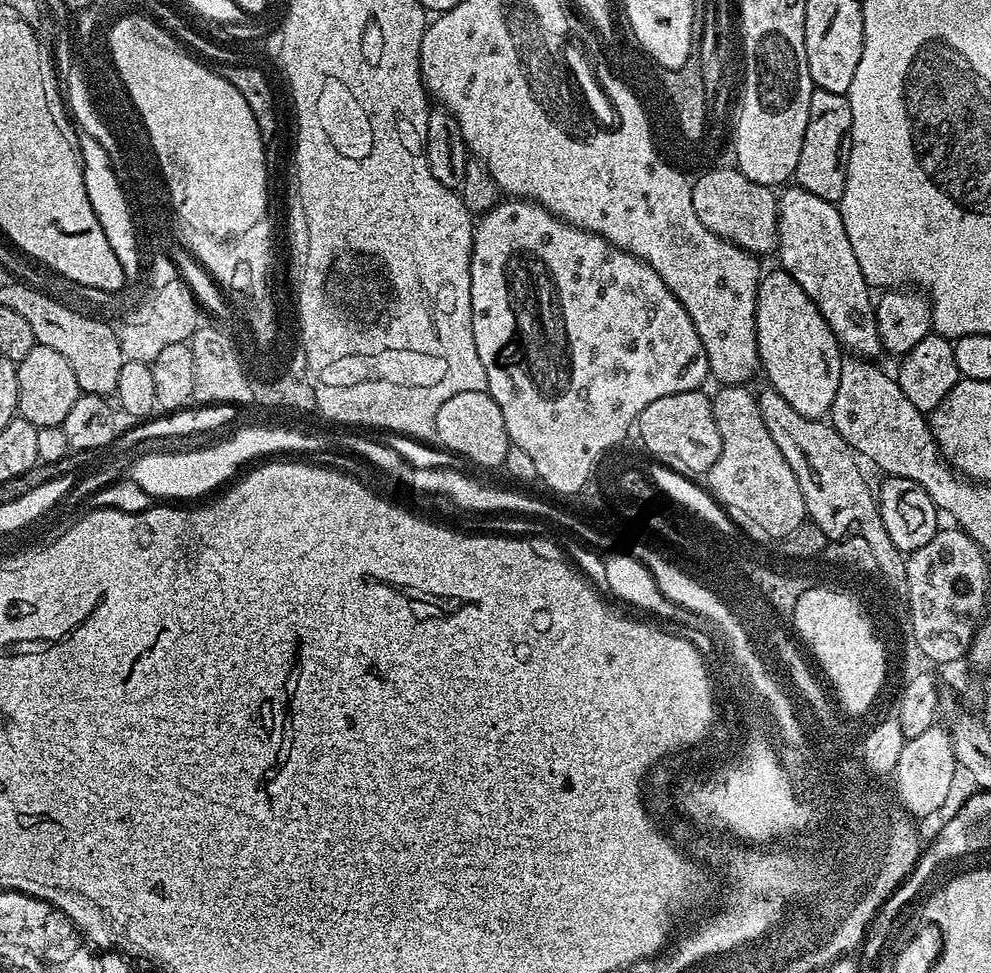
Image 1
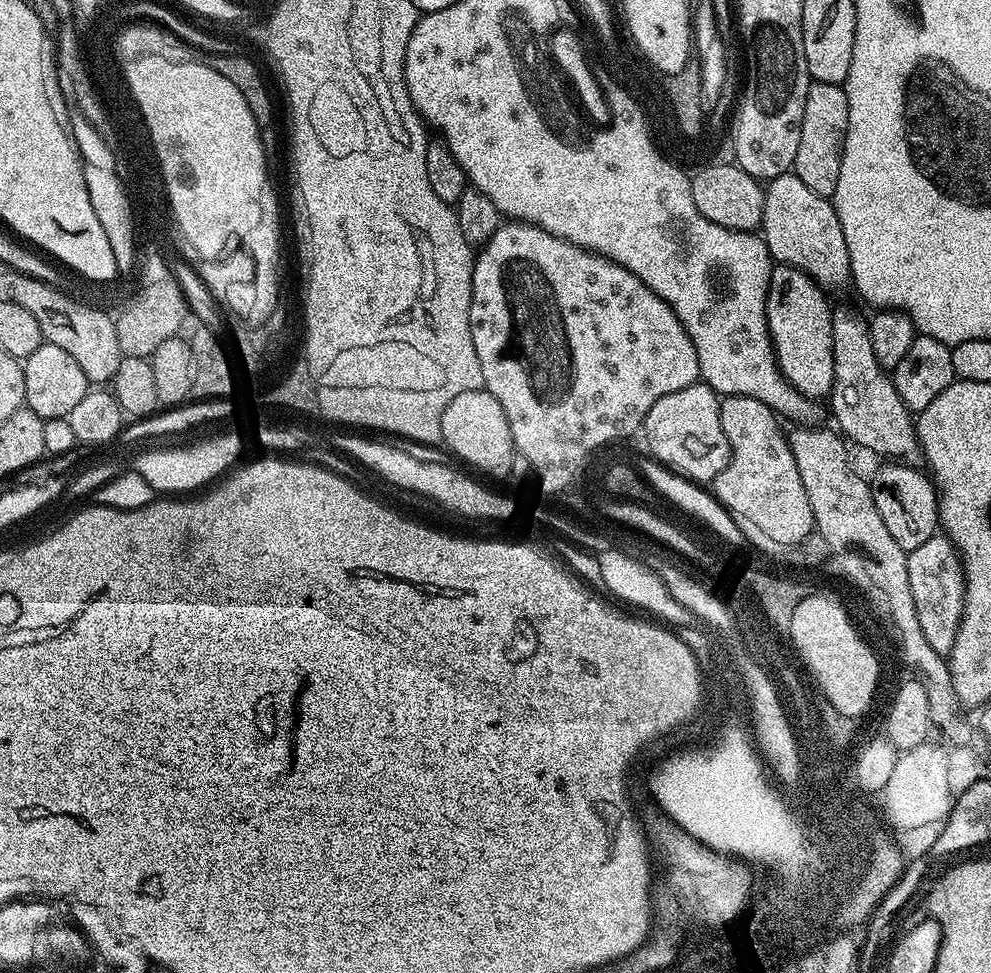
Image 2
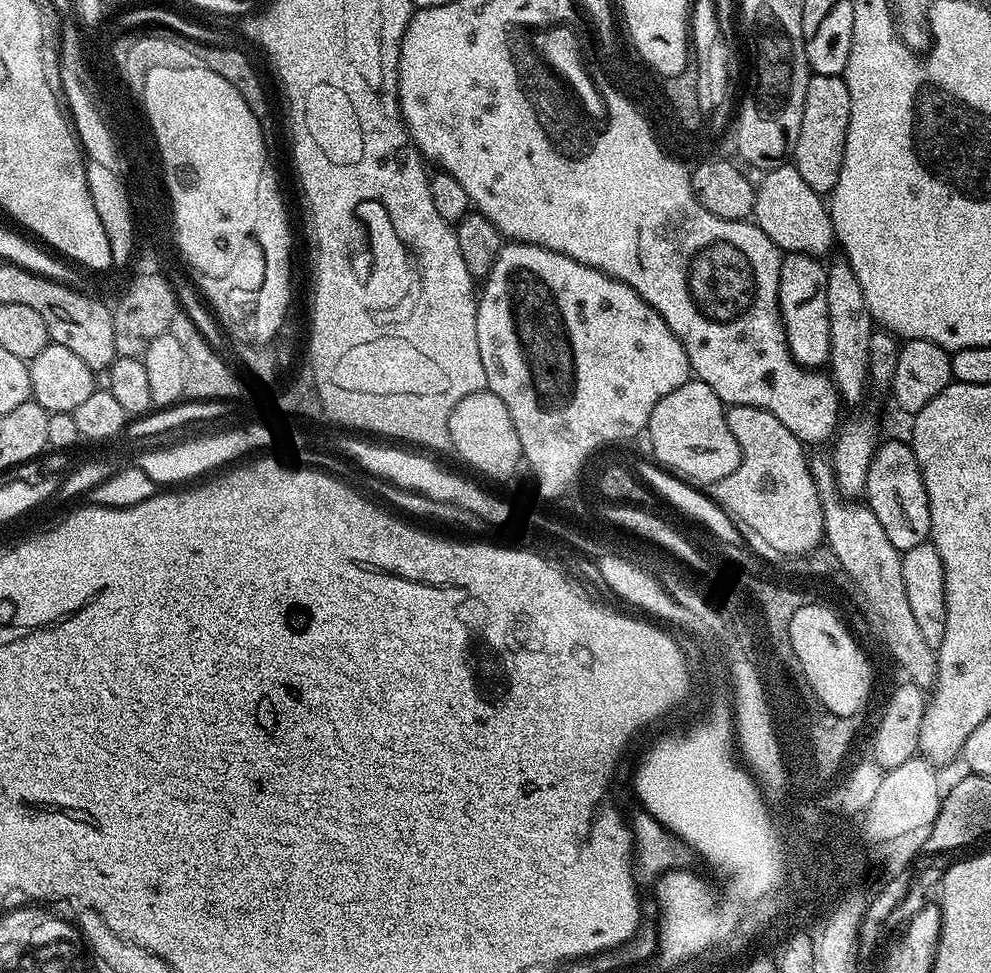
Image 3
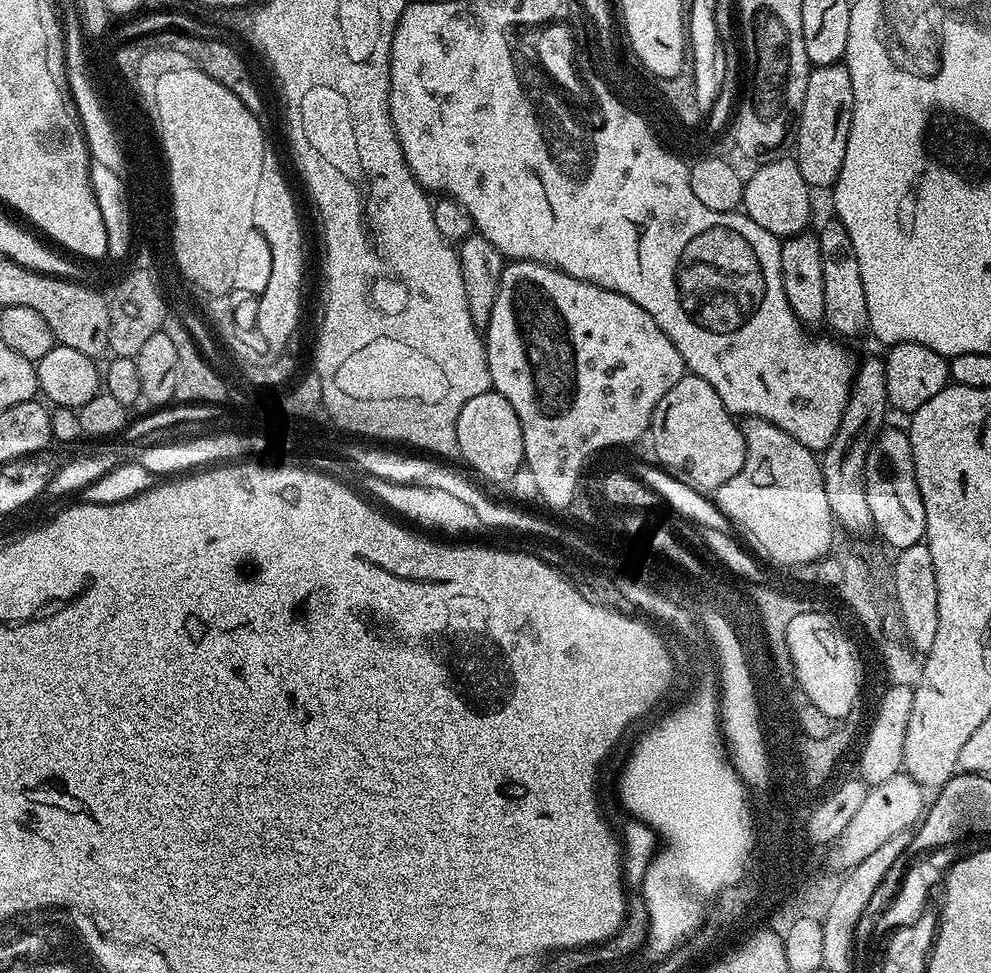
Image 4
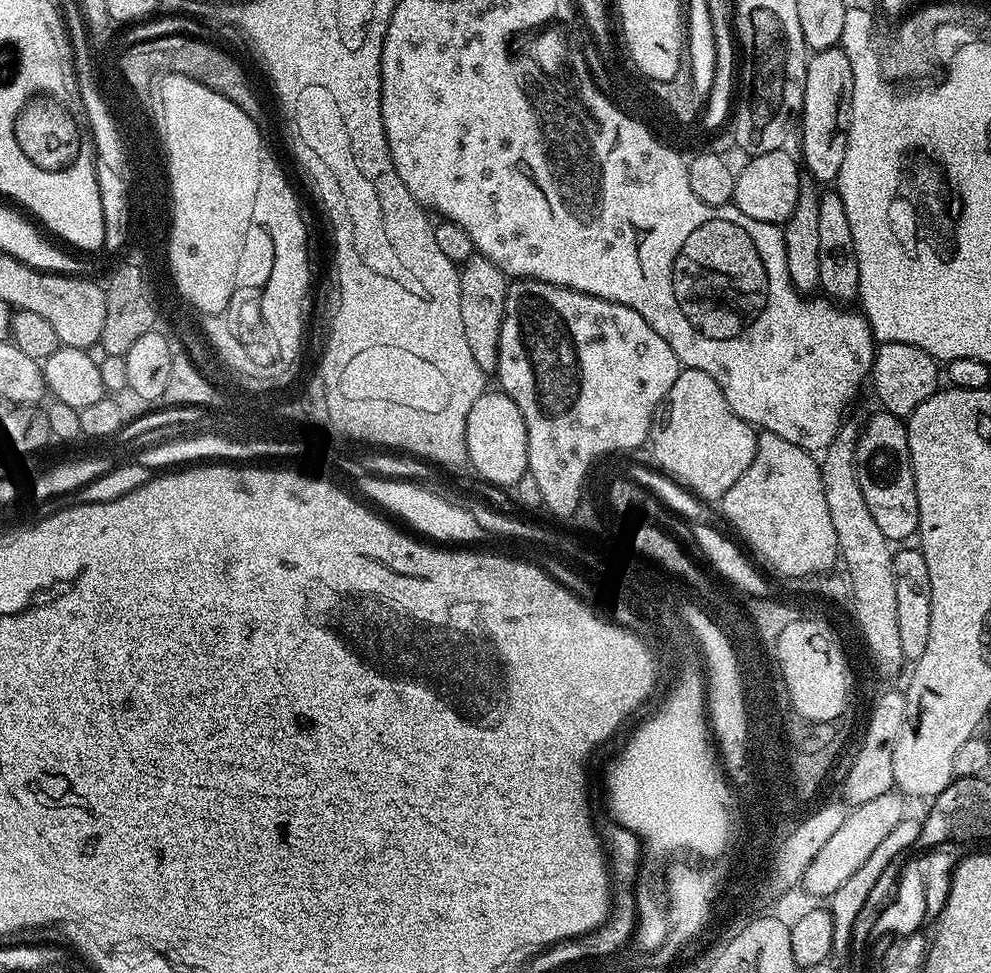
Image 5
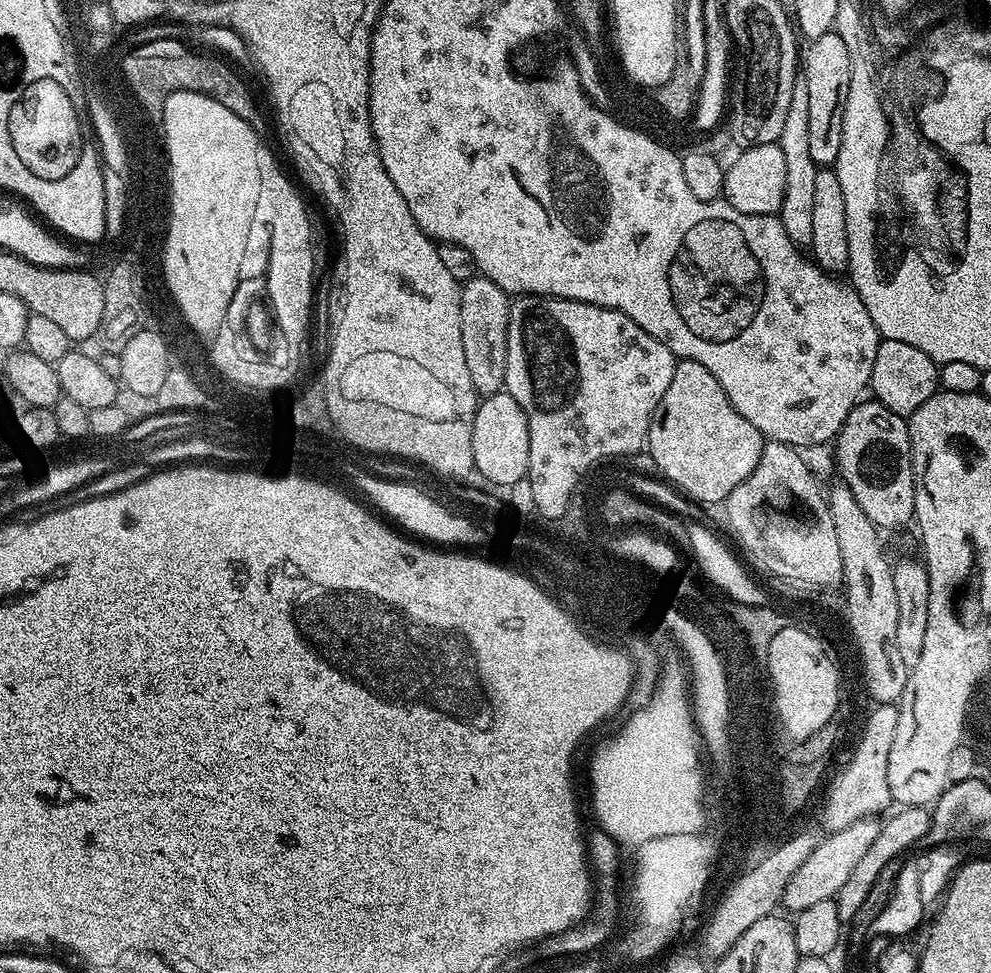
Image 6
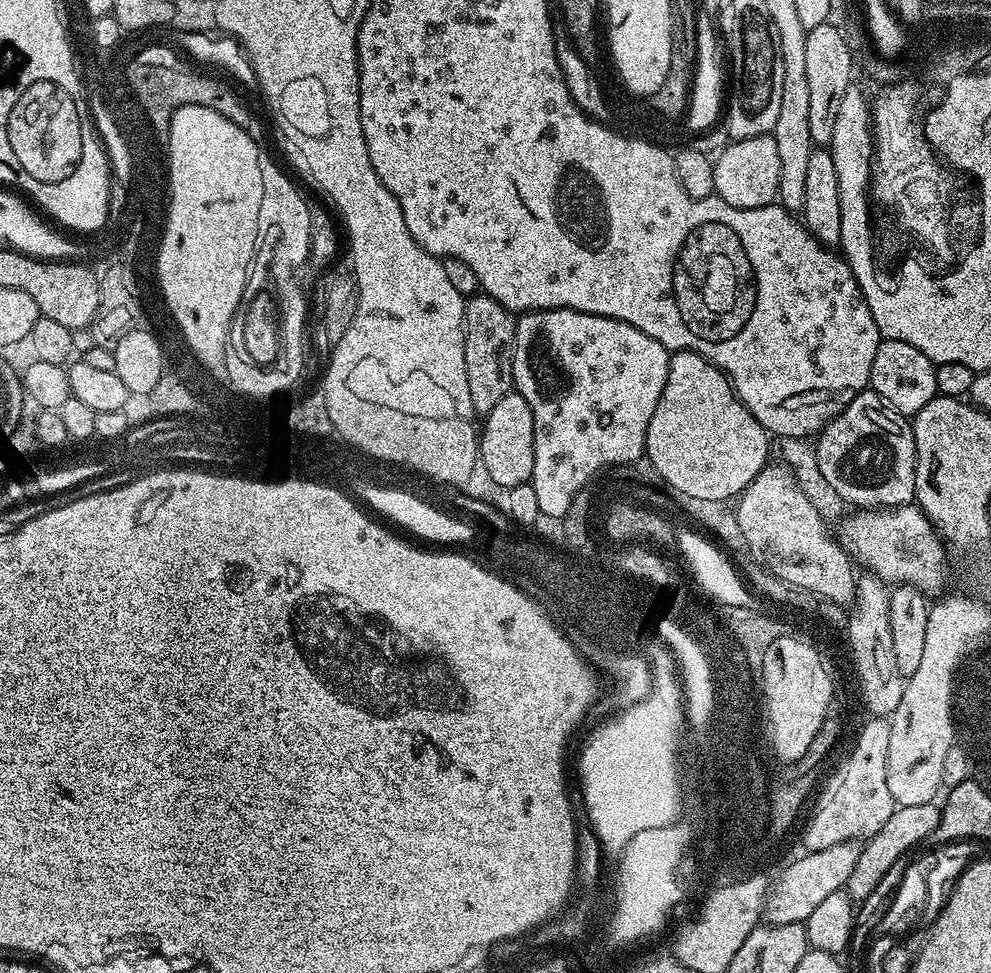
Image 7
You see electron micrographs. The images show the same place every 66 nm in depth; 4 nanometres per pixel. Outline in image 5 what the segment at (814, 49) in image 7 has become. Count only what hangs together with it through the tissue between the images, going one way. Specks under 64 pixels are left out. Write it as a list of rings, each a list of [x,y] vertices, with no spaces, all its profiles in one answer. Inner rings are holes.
[[[839,46],[809,55],[806,90],[798,121],[798,140],[800,136],[799,155],[802,157],[803,171],[817,182],[835,181],[838,170],[842,170],[842,158],[846,158],[853,94],[854,73],[850,71],[850,58],[846,58]]]

